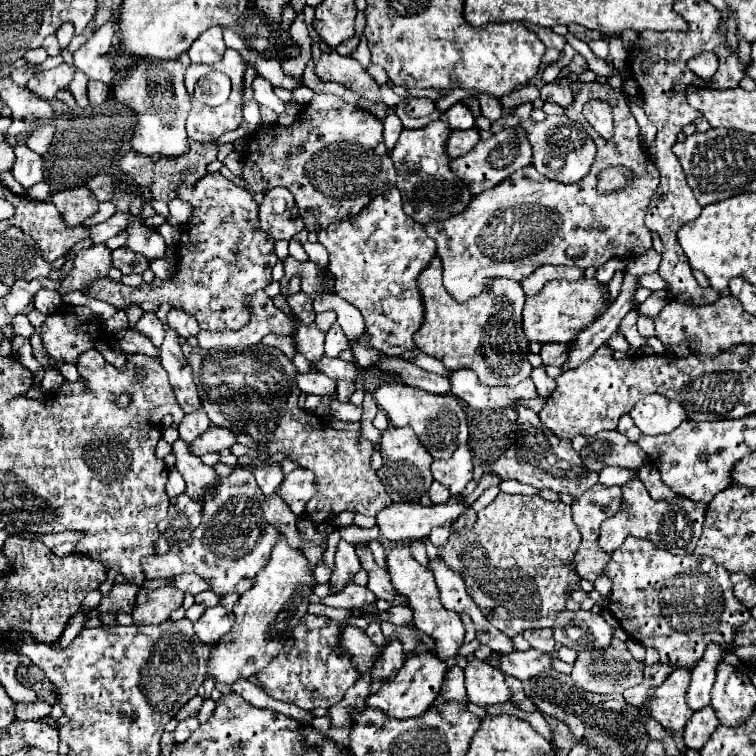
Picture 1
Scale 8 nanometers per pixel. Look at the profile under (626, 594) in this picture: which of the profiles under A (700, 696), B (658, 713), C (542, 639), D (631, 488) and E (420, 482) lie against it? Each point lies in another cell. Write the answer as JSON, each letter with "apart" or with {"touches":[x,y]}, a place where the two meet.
{"A":{"touches":[705,651]},"B":{"touches":[684,666]},"C":"apart","D":{"touches":[654,543]},"E":"apart"}

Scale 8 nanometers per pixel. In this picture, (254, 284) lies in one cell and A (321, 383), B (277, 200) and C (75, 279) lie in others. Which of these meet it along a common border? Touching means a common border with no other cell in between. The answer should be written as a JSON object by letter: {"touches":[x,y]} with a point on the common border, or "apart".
{"A":"apart","B":{"touches":[259,225]},"C":{"touches":[93,283]}}

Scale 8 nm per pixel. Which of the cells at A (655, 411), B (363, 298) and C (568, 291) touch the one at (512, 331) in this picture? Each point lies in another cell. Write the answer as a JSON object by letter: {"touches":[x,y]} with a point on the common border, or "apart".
{"A":"apart","B":{"touches":[421,302]},"C":{"touches":[521,320]}}

